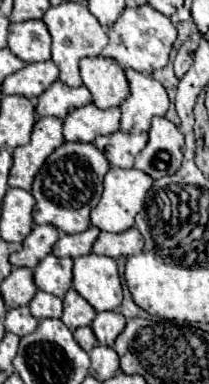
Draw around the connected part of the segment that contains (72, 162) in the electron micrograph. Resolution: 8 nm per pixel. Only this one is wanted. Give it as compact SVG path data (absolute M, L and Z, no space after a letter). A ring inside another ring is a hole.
M63 143L57 147L47 157L33 181L31 195L37 201L33 221L37 225L53 225L69 235L89 229L89 213L101 199L103 177L109 167L109 161L93 143Z

